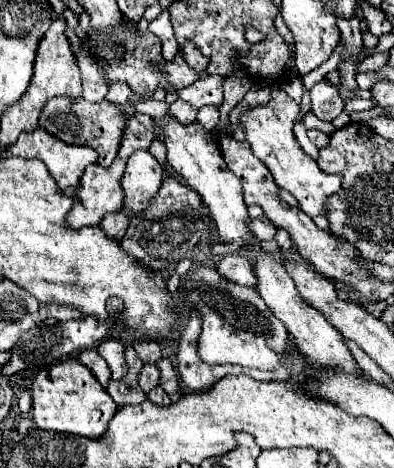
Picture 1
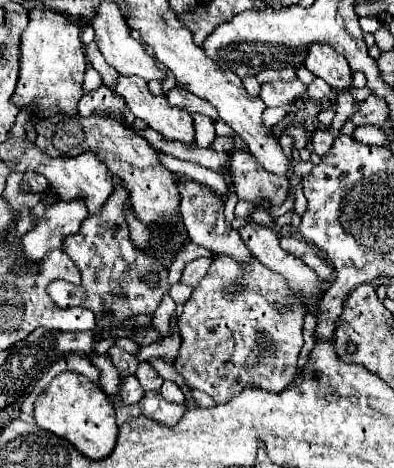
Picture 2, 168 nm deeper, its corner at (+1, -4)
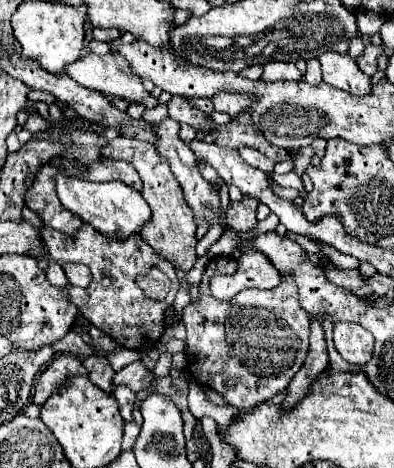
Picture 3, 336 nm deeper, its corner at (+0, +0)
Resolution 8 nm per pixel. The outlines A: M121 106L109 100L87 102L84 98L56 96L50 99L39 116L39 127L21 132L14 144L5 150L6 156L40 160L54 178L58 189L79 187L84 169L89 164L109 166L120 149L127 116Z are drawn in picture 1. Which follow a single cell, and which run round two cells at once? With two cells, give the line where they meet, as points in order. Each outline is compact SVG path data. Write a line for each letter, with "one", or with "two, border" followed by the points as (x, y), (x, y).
A: two, border (38, 127), (62, 142), (91, 147), (97, 153), (97, 162)

